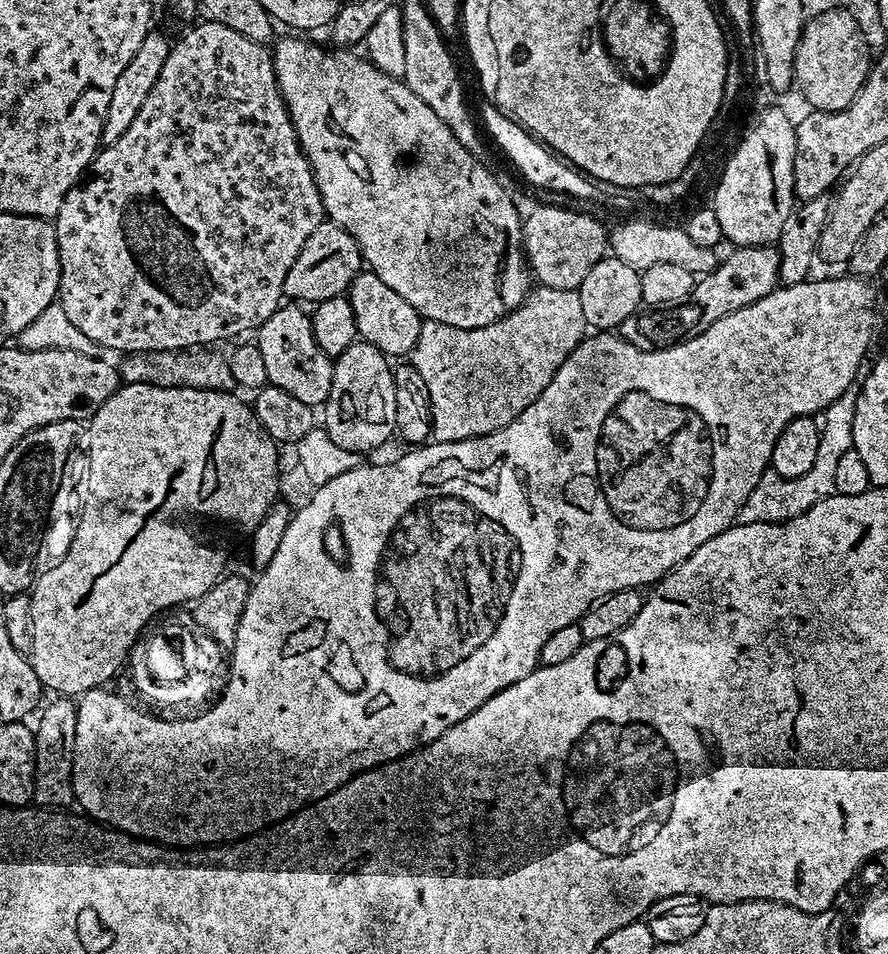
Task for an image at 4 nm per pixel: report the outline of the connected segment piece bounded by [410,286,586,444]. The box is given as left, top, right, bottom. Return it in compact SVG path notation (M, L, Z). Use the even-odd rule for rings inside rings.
M543 286L490 326L455 328L424 320L410 363L426 378L430 390L431 439L438 444L469 440L514 422L546 390L558 366L585 336L579 291Z

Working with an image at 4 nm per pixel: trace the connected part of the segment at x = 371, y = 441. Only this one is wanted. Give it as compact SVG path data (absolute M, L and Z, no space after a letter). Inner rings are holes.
M363 342L352 344L335 357L330 394L322 405L322 427L342 450L367 454L393 439L396 431L393 371L389 357Z

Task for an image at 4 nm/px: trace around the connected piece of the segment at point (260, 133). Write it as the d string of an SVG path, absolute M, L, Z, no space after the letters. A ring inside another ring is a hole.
M209 19L206 24L193 23L188 33L180 41L173 43L169 50L165 65L162 66L161 74L154 82L153 88L146 98L139 102L135 109L136 117L128 124L128 129L113 142L112 145L101 147L92 158L90 171L81 179L80 183L72 187L66 194L58 214L54 217L54 227L56 229L56 241L58 242L58 254L60 255L60 290L58 302L62 310L66 310L70 322L86 334L86 338L94 338L104 348L113 348L122 354L130 352L175 352L177 350L192 350L197 346L212 346L215 340L228 340L231 336L236 336L239 332L248 332L259 329L261 324L274 314L277 308L281 307L285 299L284 283L286 273L290 271L290 266L294 266L294 258L298 258L298 250L302 250L302 245L319 224L325 223L324 204L320 201L320 192L316 189L316 177L312 171L311 164L308 163L307 156L304 155L299 139L296 135L296 128L292 124L292 118L288 114L288 105L284 102L284 97L280 95L280 89L276 87L276 72L272 69L272 62L269 53L261 45L256 44L250 38L238 34L236 30L230 30L230 26L220 25L218 22Z

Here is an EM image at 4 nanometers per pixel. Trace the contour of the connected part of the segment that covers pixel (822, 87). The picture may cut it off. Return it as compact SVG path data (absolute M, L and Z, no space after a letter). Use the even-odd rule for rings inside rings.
M841 6L820 12L805 23L792 59L795 87L800 87L809 109L818 112L841 112L858 94L868 79L870 60L864 57L864 40L851 14Z

